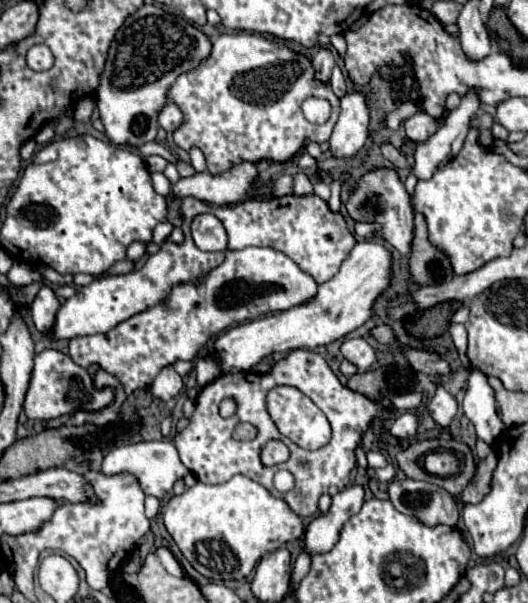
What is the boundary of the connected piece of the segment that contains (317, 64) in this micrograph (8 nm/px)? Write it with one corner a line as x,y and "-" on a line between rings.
317,49
313,55
313,69
317,69
317,81
329,81
331,69
335,67
331,49

